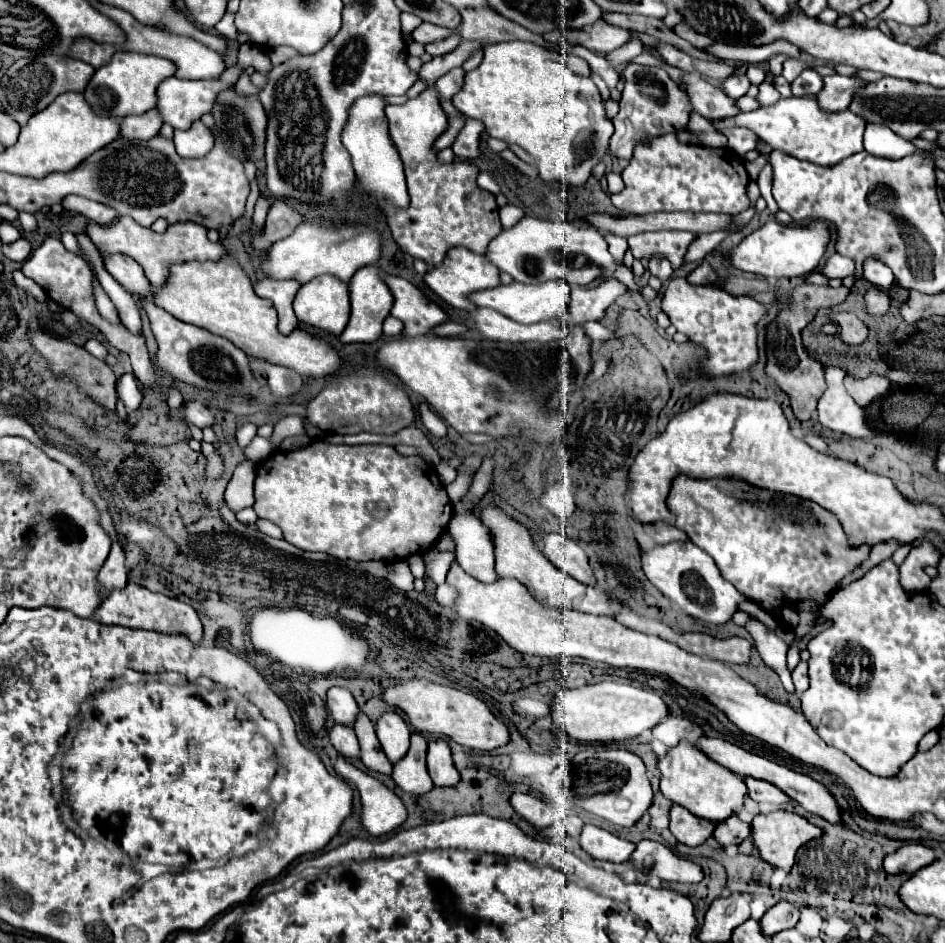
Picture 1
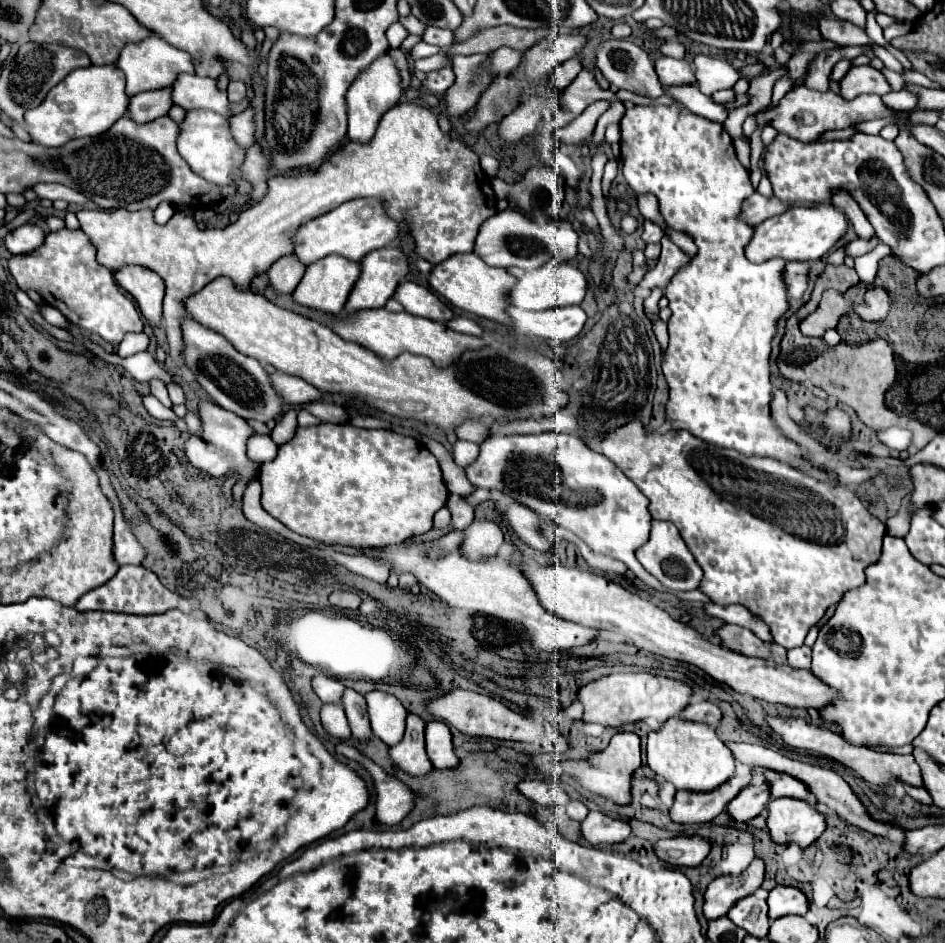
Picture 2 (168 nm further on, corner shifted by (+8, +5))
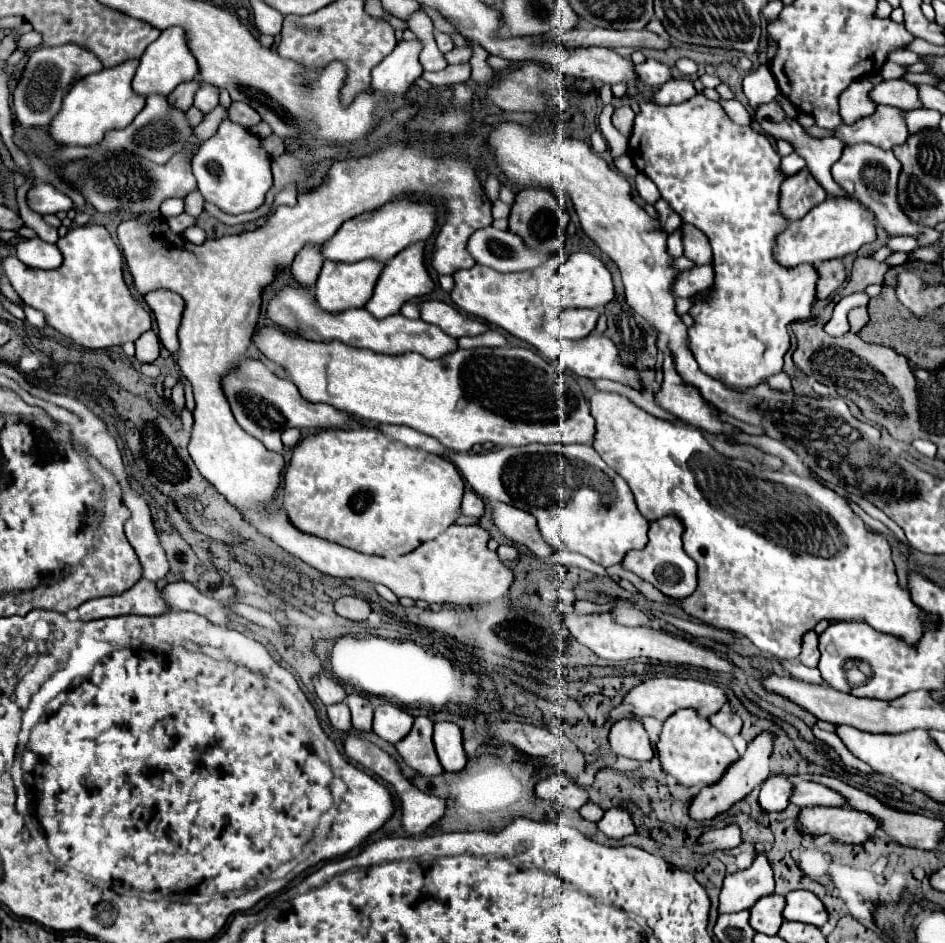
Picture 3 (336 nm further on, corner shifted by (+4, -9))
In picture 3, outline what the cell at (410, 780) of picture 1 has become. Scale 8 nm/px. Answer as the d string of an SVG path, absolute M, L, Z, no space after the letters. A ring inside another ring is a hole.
M416 716L410 734L396 744L396 750L404 762L424 776L436 776L444 772L432 744L432 724L434 722L428 716Z

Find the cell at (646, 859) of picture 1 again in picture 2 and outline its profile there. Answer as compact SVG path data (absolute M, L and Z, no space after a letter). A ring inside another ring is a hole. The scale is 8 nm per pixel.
M678 836L678 838L668 838L668 840L658 840L652 844L654 854L668 862L670 866L686 866L686 868L696 868L702 864L702 860L710 852L710 844L700 838L700 836Z

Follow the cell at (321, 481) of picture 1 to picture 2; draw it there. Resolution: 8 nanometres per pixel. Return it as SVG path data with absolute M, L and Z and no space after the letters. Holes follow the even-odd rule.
M320 424L320 426L310 426L310 428L298 428L294 438L278 448L278 456L272 462L264 462L258 470L258 480L262 484L262 508L280 520L284 526L294 530L300 536L312 538L322 544L332 544L332 546L348 546L348 548L384 548L392 544L400 544L408 540L410 536L424 534L432 528L432 518L434 514L446 504L448 500L448 490L442 480L442 472L438 466L436 456L422 444L418 444L410 436L402 436L390 430L360 430L350 424Z

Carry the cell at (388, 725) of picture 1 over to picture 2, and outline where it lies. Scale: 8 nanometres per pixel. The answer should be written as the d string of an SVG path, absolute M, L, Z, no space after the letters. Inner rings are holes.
M368 692L368 716L372 724L374 736L378 736L386 746L394 746L404 736L404 720L406 710L400 704L400 700L386 692Z

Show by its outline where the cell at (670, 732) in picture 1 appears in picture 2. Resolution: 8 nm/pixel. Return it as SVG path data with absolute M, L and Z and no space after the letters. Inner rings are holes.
M690 702L682 712L680 718L682 720L690 720L690 722L704 722L708 726L718 726L720 722L720 710L712 704L712 702Z

